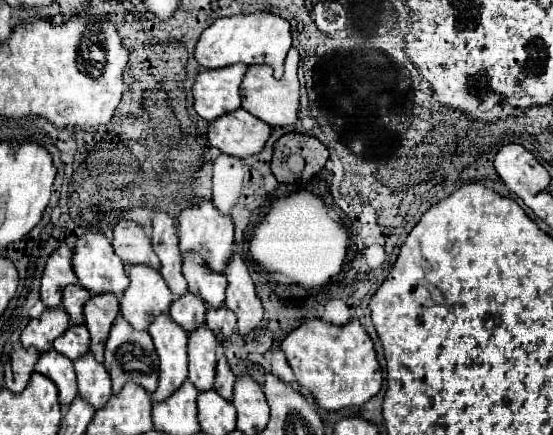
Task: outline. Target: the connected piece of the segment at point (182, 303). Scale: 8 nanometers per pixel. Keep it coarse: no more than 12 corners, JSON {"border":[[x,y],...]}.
{"border":[[186,292],[170,304],[168,314],[184,330],[204,324],[206,304]]}

